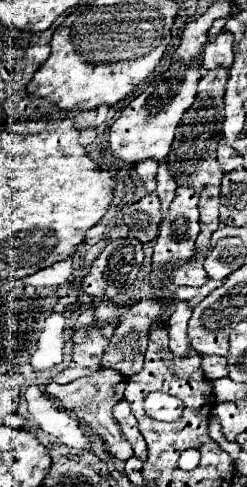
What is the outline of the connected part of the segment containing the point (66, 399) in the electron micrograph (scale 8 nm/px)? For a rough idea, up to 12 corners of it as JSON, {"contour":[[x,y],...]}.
{"contour":[[99,369],[47,395],[77,414],[107,455],[134,455],[112,409],[127,379]]}

